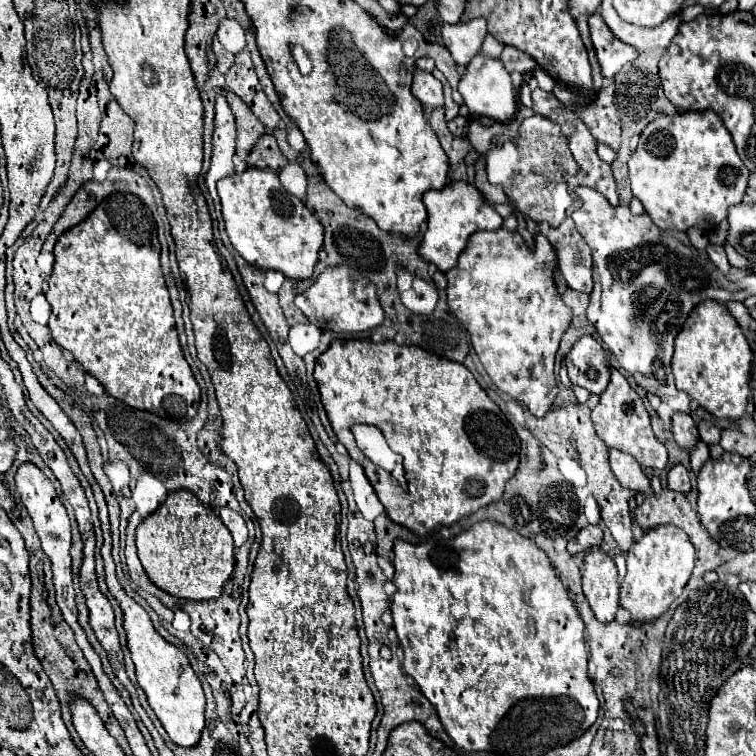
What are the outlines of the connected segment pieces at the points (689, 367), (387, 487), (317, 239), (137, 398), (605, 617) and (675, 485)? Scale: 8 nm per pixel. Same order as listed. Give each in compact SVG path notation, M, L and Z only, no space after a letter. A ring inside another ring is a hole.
M701 301L683 323L679 335L675 337L675 353L671 369L675 375L675 385L695 399L705 411L717 419L741 419L753 415L753 389L751 371L755 363L755 353L747 343L735 317L725 305L717 301Z
M335 339L315 361L313 377L337 439L345 445L351 459L363 467L373 489L377 489L375 493L387 515L391 521L409 527L409 531L419 536L430 535L436 527L439 530L440 527L449 526L461 517L499 501L505 483L515 475L519 463L519 437L507 423L501 409L475 381L473 373L461 363L441 359L417 345L397 345L395 341L373 343L367 339ZM355 423L371 423L379 428L389 447L403 457L407 491L399 487L395 477L389 477L383 469L373 467L361 457L351 433L351 425Z
M249 167L241 175L229 175L217 183L225 231L235 251L253 267L281 271L287 279L309 279L323 245L323 225L301 199L289 195L275 171Z
M131 193L109 195L85 221L67 229L55 243L55 265L45 293L51 305L49 329L53 339L73 353L75 361L93 375L109 395L133 409L145 409L171 421L189 421L199 407L199 385L179 347L173 307L159 269L159 239L151 209ZM81 251L91 251L81 255Z
M589 551L583 565L583 593L595 617L601 623L609 623L619 609L617 567L603 551Z
M681 463L669 469L669 473L667 473L667 487L671 491L679 491L679 493L687 493L691 489L689 473L687 473L687 469Z

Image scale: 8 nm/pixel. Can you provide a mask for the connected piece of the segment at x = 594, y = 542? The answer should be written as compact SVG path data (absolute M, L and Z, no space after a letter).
M587 525L585 529L581 529L581 531L573 537L573 541L569 541L567 551L569 551L571 555L577 555L577 553L581 553L581 551L587 551L587 549L597 547L597 545L601 543L601 539L603 539L601 527L597 527L597 525Z

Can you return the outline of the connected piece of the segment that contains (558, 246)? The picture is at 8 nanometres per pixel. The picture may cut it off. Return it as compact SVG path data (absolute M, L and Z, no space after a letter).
M575 227L549 229L547 239L551 241L559 255L559 269L569 287L589 293L593 289L591 249L589 245L585 245L585 239L577 233Z

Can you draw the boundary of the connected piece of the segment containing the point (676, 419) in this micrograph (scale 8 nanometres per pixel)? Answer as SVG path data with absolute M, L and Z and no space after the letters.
M673 413L671 425L673 425L671 431L677 445L685 451L693 451L693 445L697 445L699 441L699 433L697 433L697 425L693 417L689 413Z

